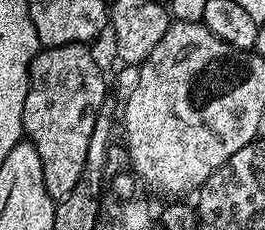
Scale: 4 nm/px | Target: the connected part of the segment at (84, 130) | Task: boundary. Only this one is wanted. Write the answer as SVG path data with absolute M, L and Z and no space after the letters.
M82 43L47 47L39 50L30 63L22 130L36 153L40 153L44 185L55 201L68 197L76 181L80 181L88 157L88 141L94 132L96 117L105 104L102 102L106 99L106 75L88 48Z

